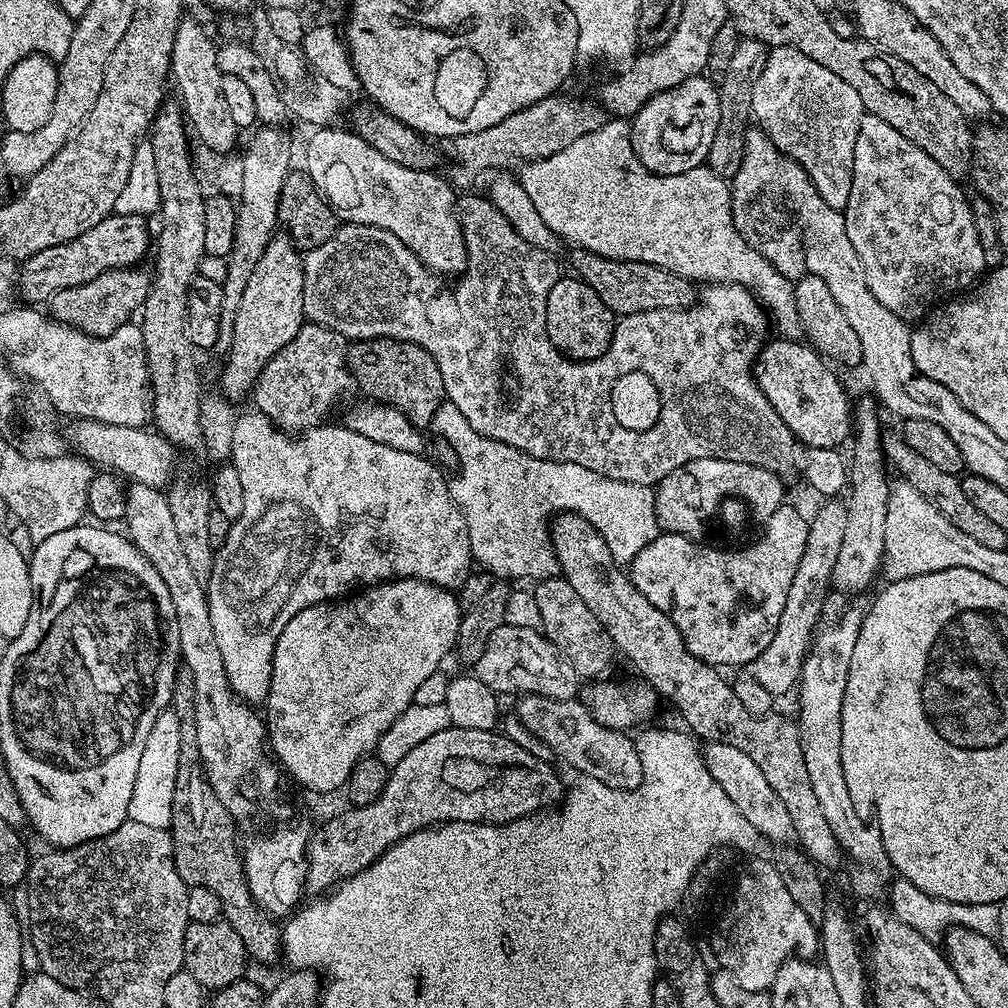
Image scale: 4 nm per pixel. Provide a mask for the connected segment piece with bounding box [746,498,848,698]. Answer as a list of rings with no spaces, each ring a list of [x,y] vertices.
[[[836,498],[825,499],[823,503],[816,513],[811,513],[806,550],[802,550],[802,562],[798,562],[798,570],[794,570],[794,578],[786,594],[786,606],[782,610],[782,618],[778,618],[778,630],[774,638],[770,638],[770,646],[766,646],[766,650],[762,650],[762,654],[746,666],[747,675],[752,676],[754,682],[766,686],[766,690],[770,690],[776,698],[786,695],[791,688],[793,691],[800,683],[804,658],[812,646],[812,637],[817,635],[816,623],[824,610],[824,599],[830,593],[834,562],[838,562],[838,550],[842,550],[842,538],[846,535],[847,507]]]

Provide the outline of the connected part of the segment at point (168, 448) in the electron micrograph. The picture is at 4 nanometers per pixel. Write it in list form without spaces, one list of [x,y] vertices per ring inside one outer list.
[[[81,418],[73,419],[71,424],[71,447],[73,444],[76,447],[73,449],[93,465],[111,470],[127,478],[132,484],[145,484],[151,488],[163,489],[173,479],[172,471],[176,468],[178,452],[161,432],[149,430],[147,427],[114,426]]]

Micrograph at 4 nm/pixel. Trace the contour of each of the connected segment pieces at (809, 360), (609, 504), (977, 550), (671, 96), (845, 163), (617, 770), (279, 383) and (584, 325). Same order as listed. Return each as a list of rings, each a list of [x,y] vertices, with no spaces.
[[[772,338],[765,343],[764,347],[761,349],[759,356],[756,359],[755,363],[755,378],[758,386],[761,388],[763,394],[766,398],[770,400],[770,405],[774,406],[774,410],[782,418],[782,422],[786,422],[786,426],[789,428],[793,435],[797,436],[797,439],[807,447],[810,448],[834,448],[839,449],[841,447],[840,443],[844,439],[847,441],[849,436],[853,433],[854,430],[854,404],[850,399],[848,401],[848,392],[844,389],[844,384],[831,372],[828,367],[830,367],[829,361],[825,357],[821,356],[811,344],[807,342],[801,342],[796,338]]]
[[[441,406],[436,410],[433,421],[441,440],[436,446],[436,452],[440,455],[439,463],[446,466],[449,473],[456,472],[456,477],[451,477],[450,487],[454,502],[460,507],[466,522],[473,561],[479,567],[481,564],[486,571],[493,572],[496,575],[493,577],[529,576],[532,582],[539,582],[555,577],[560,572],[556,552],[552,549],[550,517],[553,514],[577,512],[586,518],[586,522],[590,522],[590,526],[602,534],[610,554],[621,566],[631,565],[638,550],[661,535],[662,529],[656,517],[656,494],[649,485],[615,480],[574,462],[539,460],[506,442],[478,434],[478,430],[474,430],[470,422],[462,418],[462,410],[451,406]]]
[[[902,478],[891,481],[888,490],[888,505],[886,506],[886,538],[884,539],[884,559],[882,561],[882,576],[885,581],[905,580],[911,576],[934,574],[938,570],[965,568],[978,570],[984,566],[986,546],[964,534],[946,518],[936,507],[910,482]]]
[[[691,76],[678,86],[654,94],[631,117],[634,154],[651,172],[660,176],[686,174],[686,170],[694,170],[707,161],[710,142],[714,142],[714,130],[718,130],[720,121],[720,89],[706,77]]]
[[[776,46],[766,58],[766,66],[752,91],[752,116],[755,119],[777,120],[784,128],[792,128],[804,153],[798,156],[818,194],[831,208],[843,210],[850,198],[854,138],[865,115],[858,90],[816,62],[798,48]]]
[[[521,695],[516,704],[515,719],[532,736],[541,739],[542,742],[550,746],[550,750],[556,758],[564,759],[572,768],[577,768],[577,773],[598,778],[598,782],[606,782],[612,788],[637,788],[640,780],[644,777],[642,762],[638,758],[635,739],[627,731],[619,728],[607,728],[602,726],[592,717],[588,710],[588,705],[579,699],[559,700],[549,696],[529,696]]]
[[[302,330],[260,372],[256,380],[255,411],[273,421],[289,434],[300,434],[327,421],[332,407],[354,388],[354,377],[348,362],[346,341],[342,334],[327,330]]]
[[[564,274],[550,286],[550,298],[546,298],[546,330],[561,357],[573,362],[596,360],[610,346],[616,321],[608,304],[602,302],[600,295],[585,280]]]

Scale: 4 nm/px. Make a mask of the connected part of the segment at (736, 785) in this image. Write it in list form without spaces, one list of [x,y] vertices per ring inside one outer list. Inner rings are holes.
[[[717,740],[707,741],[703,745],[702,751],[704,764],[710,770],[710,774],[716,779],[718,786],[722,786],[722,790],[726,790],[726,798],[730,798],[734,802],[734,806],[738,806],[738,810],[742,810],[742,816],[754,826],[757,834],[763,839],[765,836],[768,840],[789,839],[791,841],[795,837],[796,831],[790,822],[790,813],[782,803],[782,798],[778,798],[774,786],[770,786],[770,782],[766,782],[766,774],[762,774],[762,770],[754,763],[754,758],[750,758],[750,754],[742,754],[742,750],[738,750],[738,746],[726,746],[726,742],[718,742]]]

